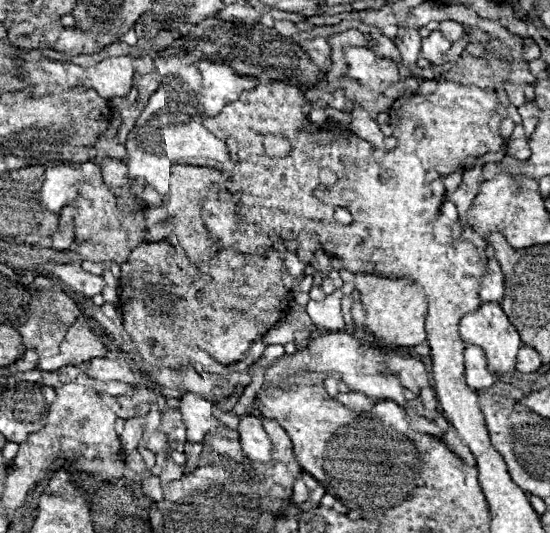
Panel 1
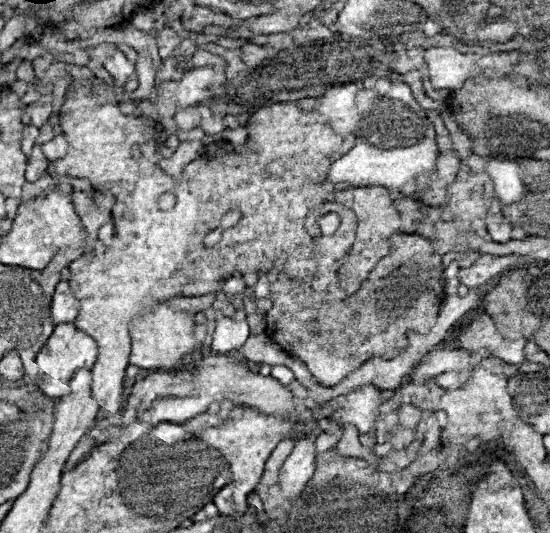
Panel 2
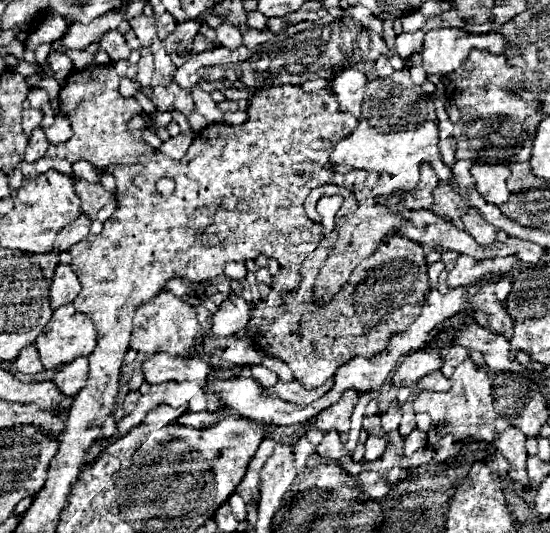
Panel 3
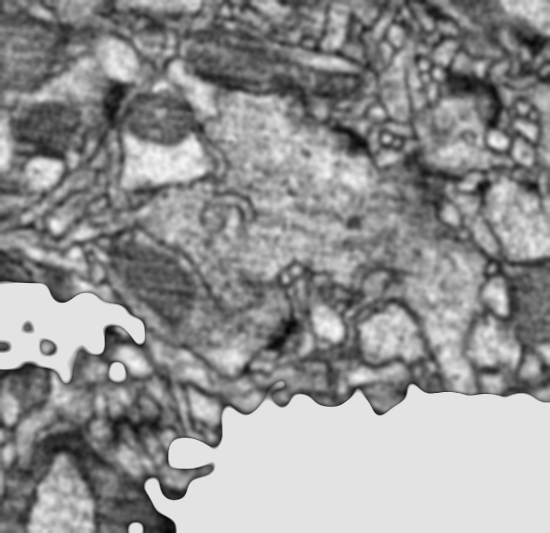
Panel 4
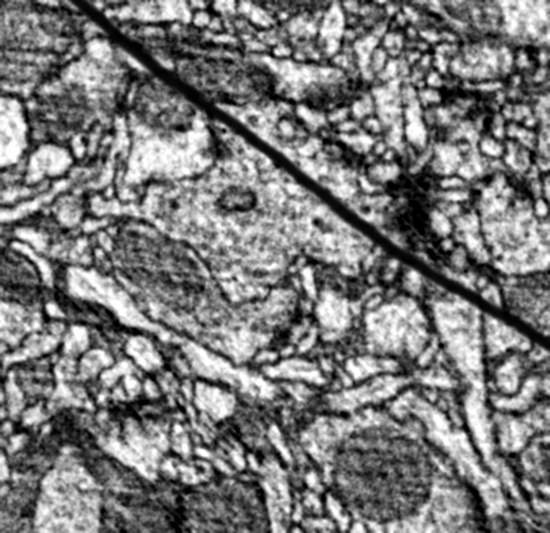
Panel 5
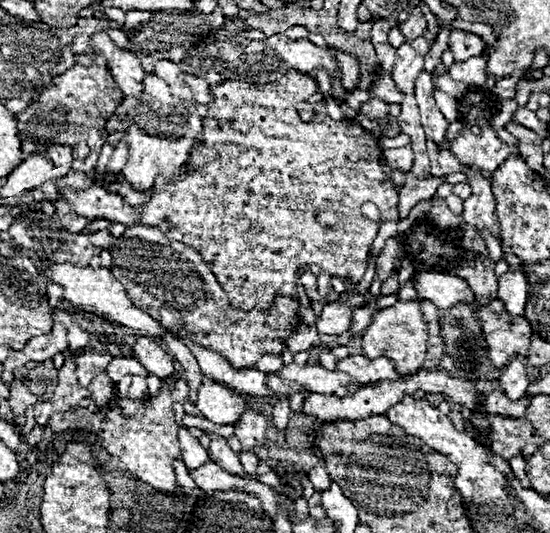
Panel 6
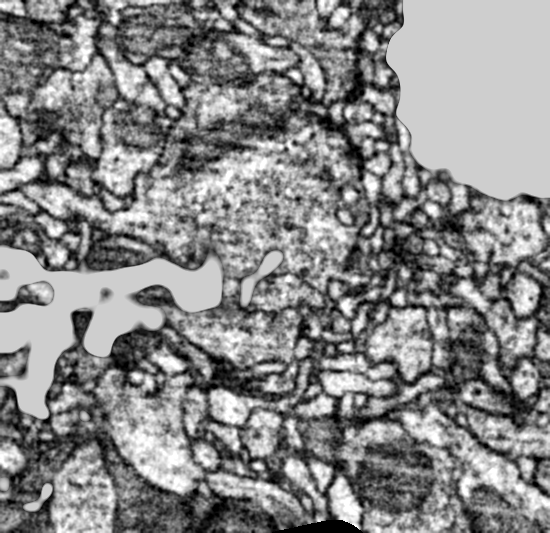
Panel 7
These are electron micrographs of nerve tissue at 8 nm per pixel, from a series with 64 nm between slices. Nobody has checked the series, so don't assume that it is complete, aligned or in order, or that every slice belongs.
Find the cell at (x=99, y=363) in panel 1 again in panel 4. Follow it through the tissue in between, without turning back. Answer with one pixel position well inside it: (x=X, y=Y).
(x=128, y=356)

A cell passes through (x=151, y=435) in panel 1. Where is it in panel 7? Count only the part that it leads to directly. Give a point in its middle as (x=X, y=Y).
(x=206, y=455)

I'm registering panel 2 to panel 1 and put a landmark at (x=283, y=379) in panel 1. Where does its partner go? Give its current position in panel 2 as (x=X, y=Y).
(x=272, y=401)

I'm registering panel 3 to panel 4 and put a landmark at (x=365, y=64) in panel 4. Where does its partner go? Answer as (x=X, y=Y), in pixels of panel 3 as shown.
(x=193, y=55)

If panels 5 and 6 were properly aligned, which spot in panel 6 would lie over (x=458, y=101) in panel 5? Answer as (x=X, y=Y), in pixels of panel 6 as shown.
(x=472, y=90)

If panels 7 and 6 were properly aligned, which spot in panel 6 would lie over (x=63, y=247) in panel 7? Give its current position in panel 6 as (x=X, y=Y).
(x=87, y=240)

